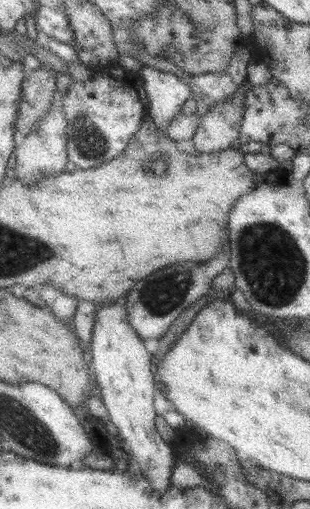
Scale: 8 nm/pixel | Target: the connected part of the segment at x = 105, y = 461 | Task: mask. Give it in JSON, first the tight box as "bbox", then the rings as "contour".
{"bbox":[72,403,130,472],"contour":[[[81,403],[72,408],[83,425],[86,435],[93,442],[92,449],[85,454],[81,462],[93,469],[127,472],[130,456],[125,451],[121,440],[117,436],[108,436],[103,422],[89,415],[86,406],[87,404]]]}

